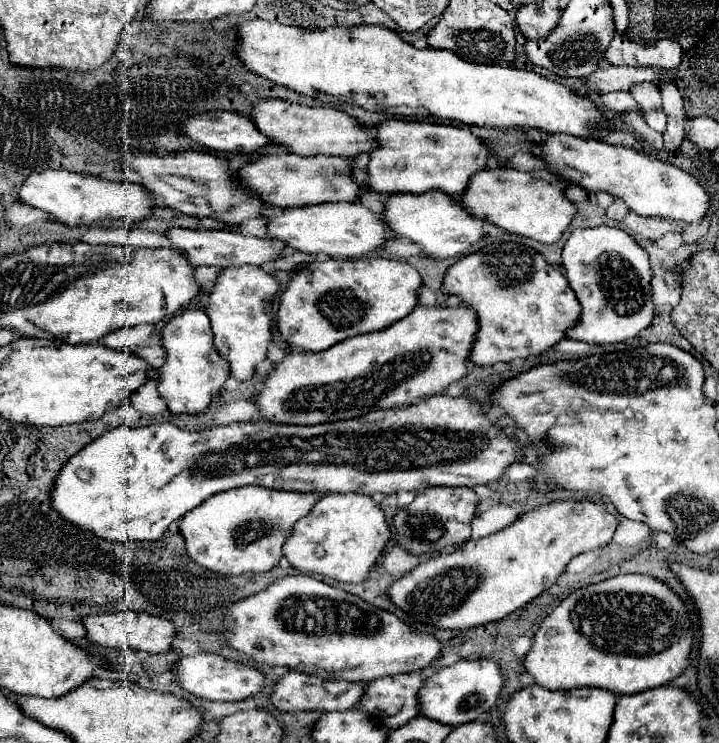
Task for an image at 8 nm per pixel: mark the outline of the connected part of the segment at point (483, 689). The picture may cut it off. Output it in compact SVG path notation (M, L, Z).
M462 659L454 665L438 669L430 679L426 679L420 689L420 713L452 727L476 721L498 703L502 685L504 675L492 659Z

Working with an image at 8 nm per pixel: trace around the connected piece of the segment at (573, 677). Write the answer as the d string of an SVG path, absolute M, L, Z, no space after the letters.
M618 575L568 595L540 625L524 667L546 689L604 687L616 695L632 695L654 689L676 679L688 665L692 653L692 621L686 603L660 579L650 575Z

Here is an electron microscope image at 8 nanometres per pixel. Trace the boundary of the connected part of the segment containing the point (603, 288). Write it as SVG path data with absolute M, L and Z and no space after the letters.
M616 227L572 231L564 245L562 265L572 291L582 303L582 317L578 325L568 331L570 339L596 345L622 343L626 339L638 337L638 333L652 323L654 301L648 253L626 231Z

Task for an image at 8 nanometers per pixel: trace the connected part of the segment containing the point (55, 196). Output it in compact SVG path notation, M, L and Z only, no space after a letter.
M66 169L44 171L28 177L20 189L20 199L26 205L52 213L56 221L66 225L92 225L94 221L106 219L128 219L142 221L152 215L152 195L148 189L136 183L118 183L106 181L88 173L72 173Z

